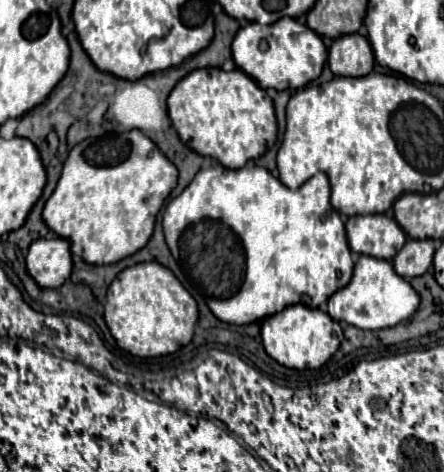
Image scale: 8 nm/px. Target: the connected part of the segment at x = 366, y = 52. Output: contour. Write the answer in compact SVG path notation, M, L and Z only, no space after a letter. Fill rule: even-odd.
M358 33L338 37L330 47L328 65L334 75L342 77L368 75L374 67L374 55L368 39Z

